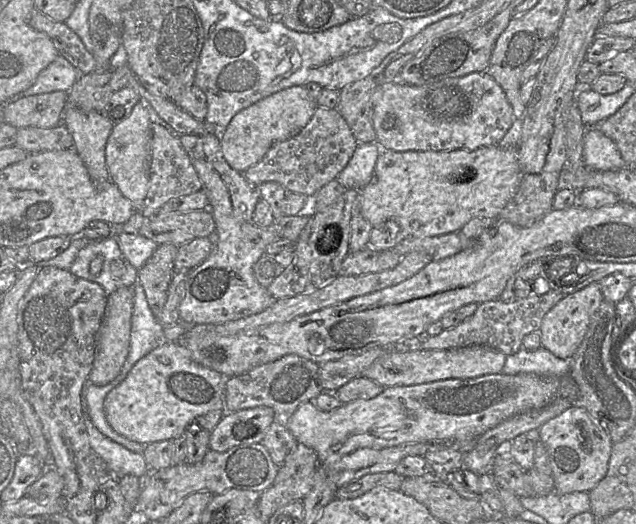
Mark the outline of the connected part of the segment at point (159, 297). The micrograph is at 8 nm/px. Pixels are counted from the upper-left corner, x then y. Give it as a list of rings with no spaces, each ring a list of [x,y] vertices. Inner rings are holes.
[[[160,244],[147,262],[138,270],[138,281],[142,285],[149,308],[155,317],[161,313],[168,289],[176,272],[174,260],[178,246]]]

